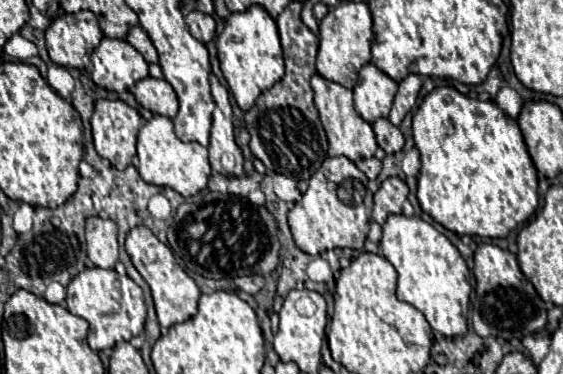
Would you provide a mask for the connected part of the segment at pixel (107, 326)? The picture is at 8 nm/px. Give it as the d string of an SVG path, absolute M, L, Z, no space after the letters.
M91 267L81 271L67 285L67 309L73 315L83 317L89 323L89 347L93 351L103 351L115 347L119 341L129 341L139 335L145 327L145 303L143 291L129 277L119 277L113 269Z

